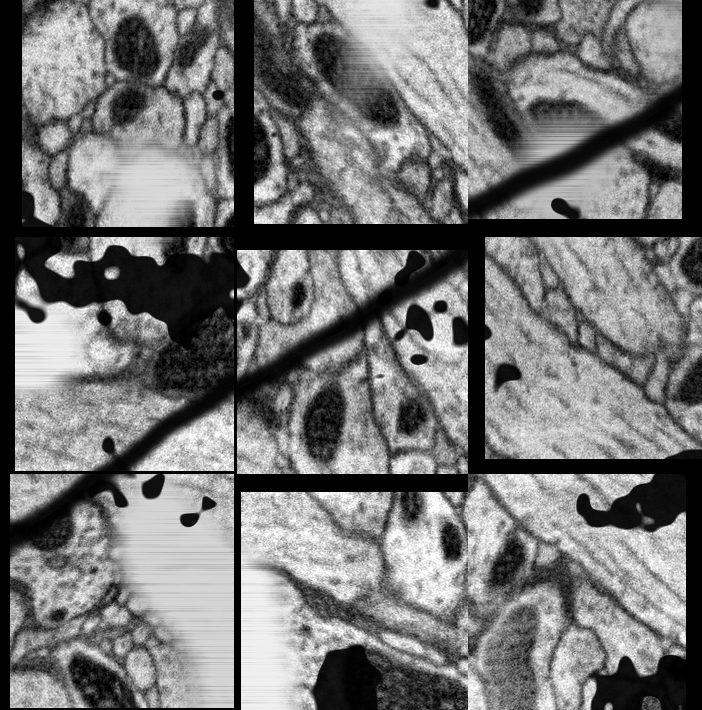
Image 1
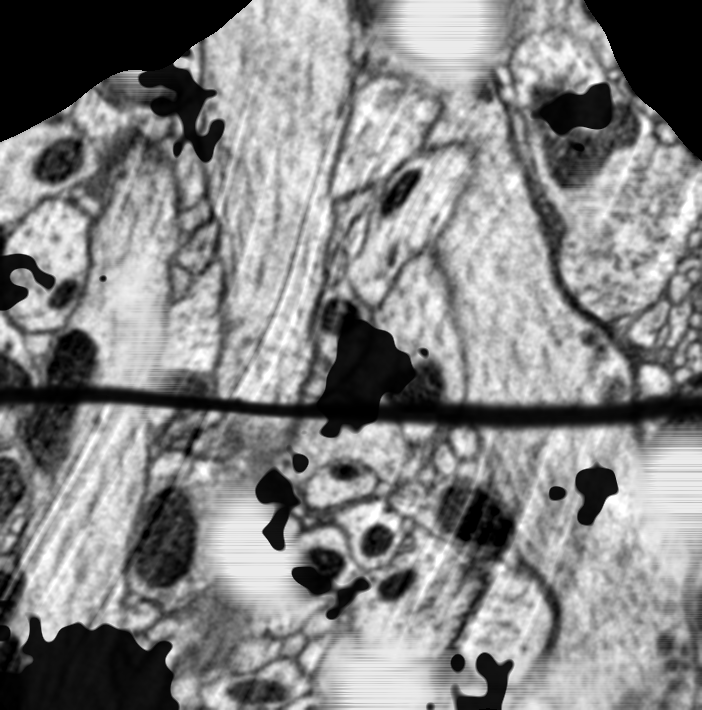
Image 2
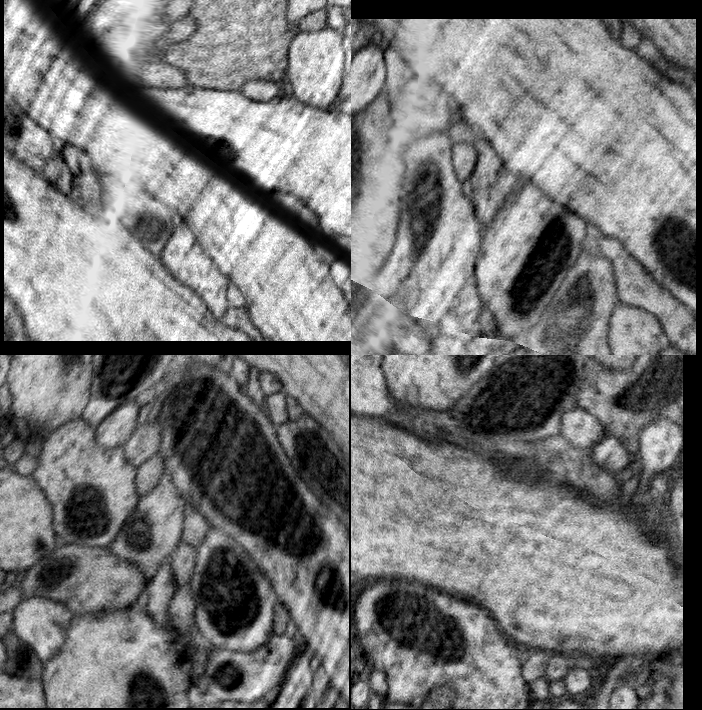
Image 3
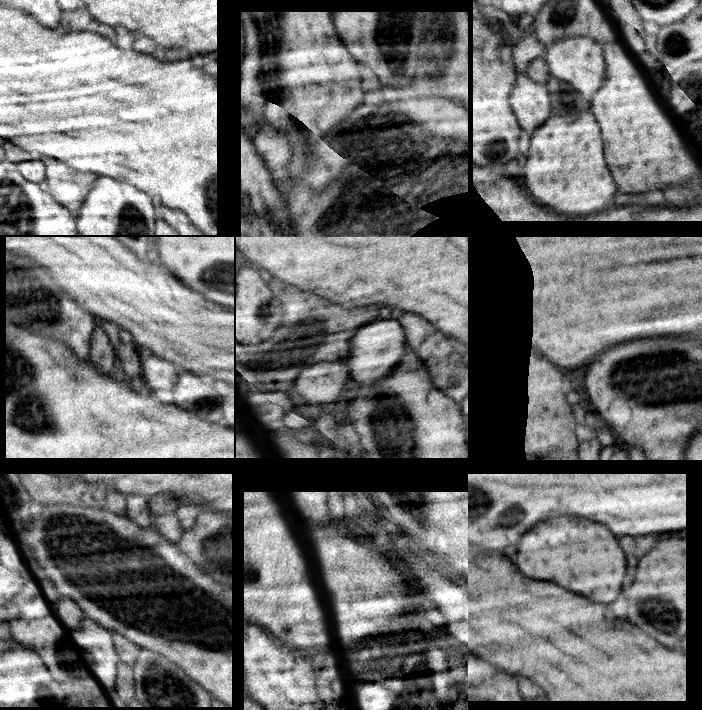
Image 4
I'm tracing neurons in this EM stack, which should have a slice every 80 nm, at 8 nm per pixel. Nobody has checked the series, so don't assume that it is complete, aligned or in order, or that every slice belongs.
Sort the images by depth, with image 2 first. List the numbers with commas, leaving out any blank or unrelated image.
2, 1, 3, 4

